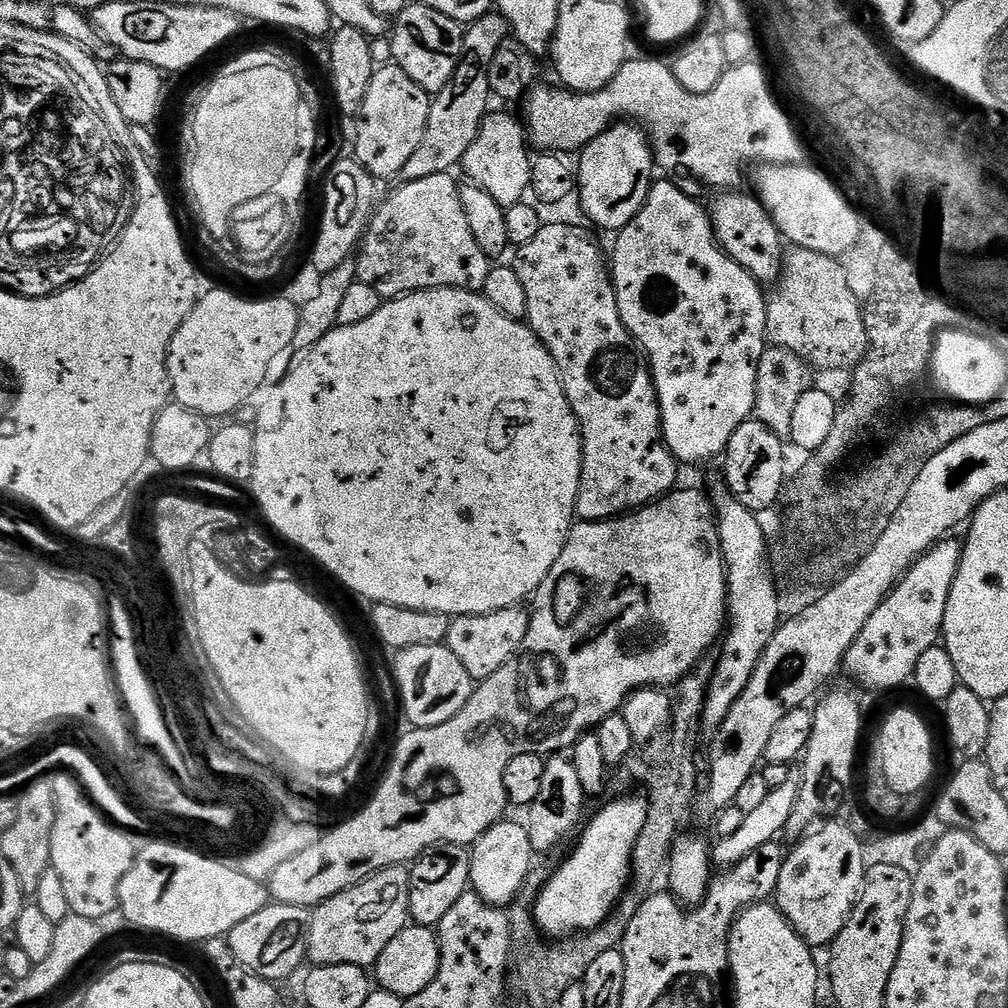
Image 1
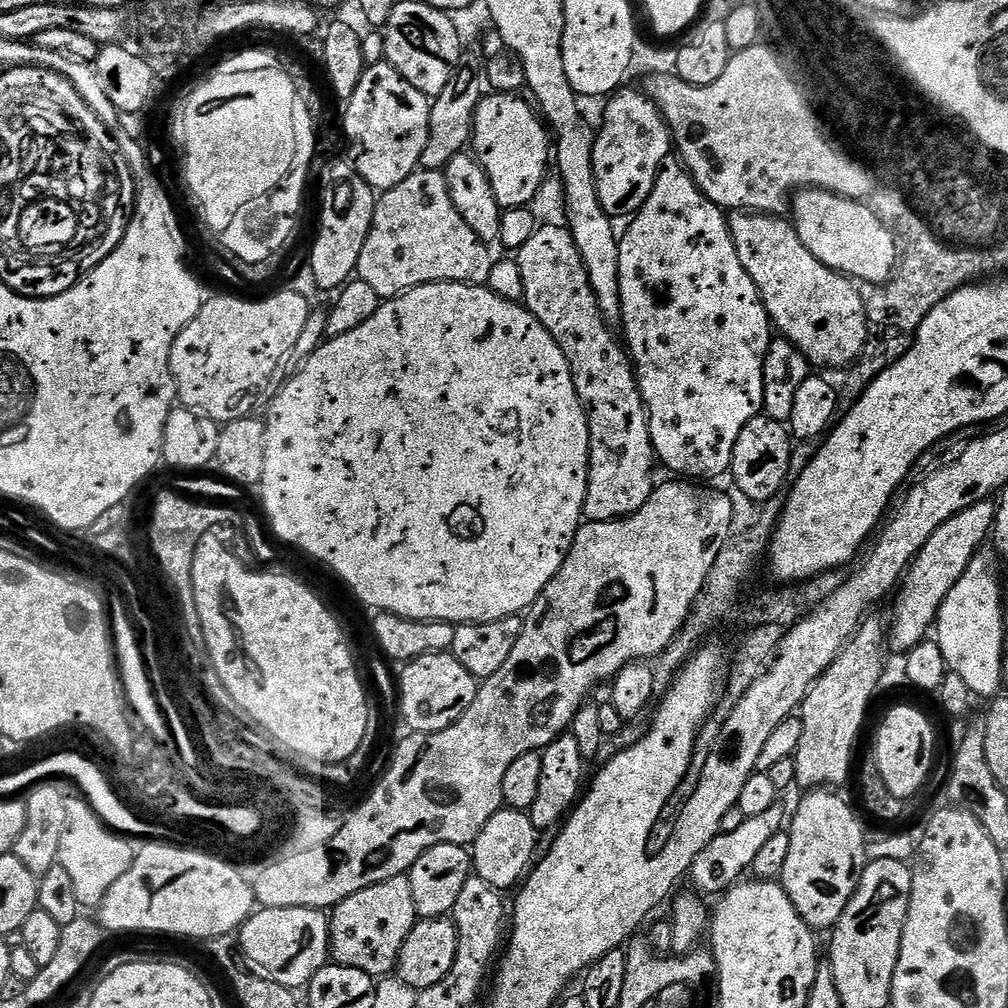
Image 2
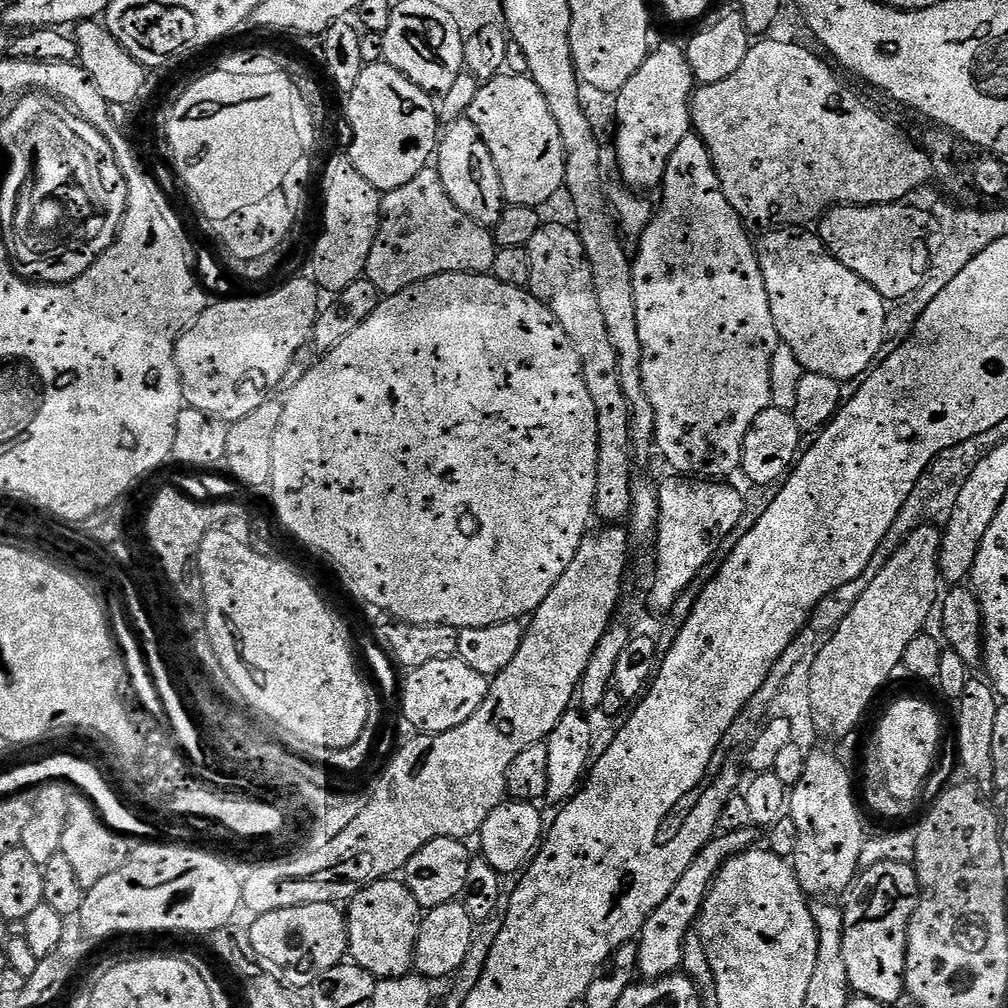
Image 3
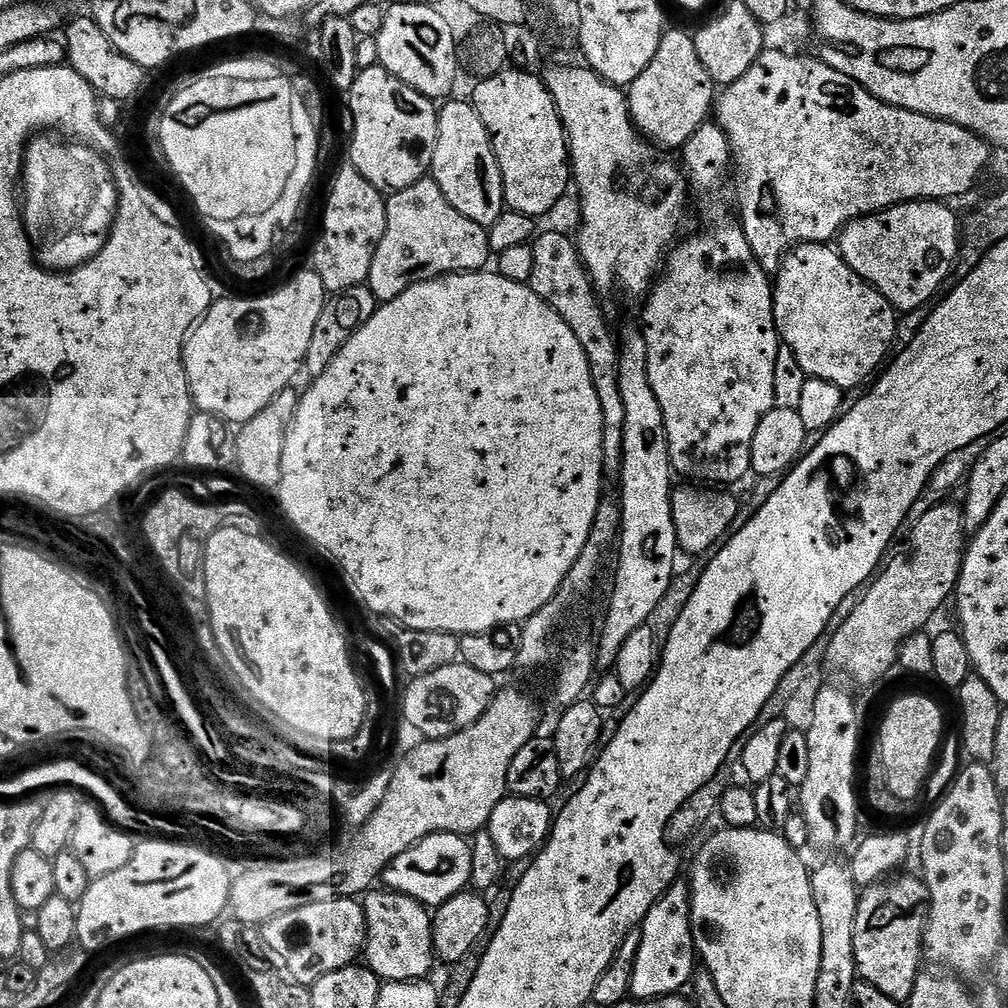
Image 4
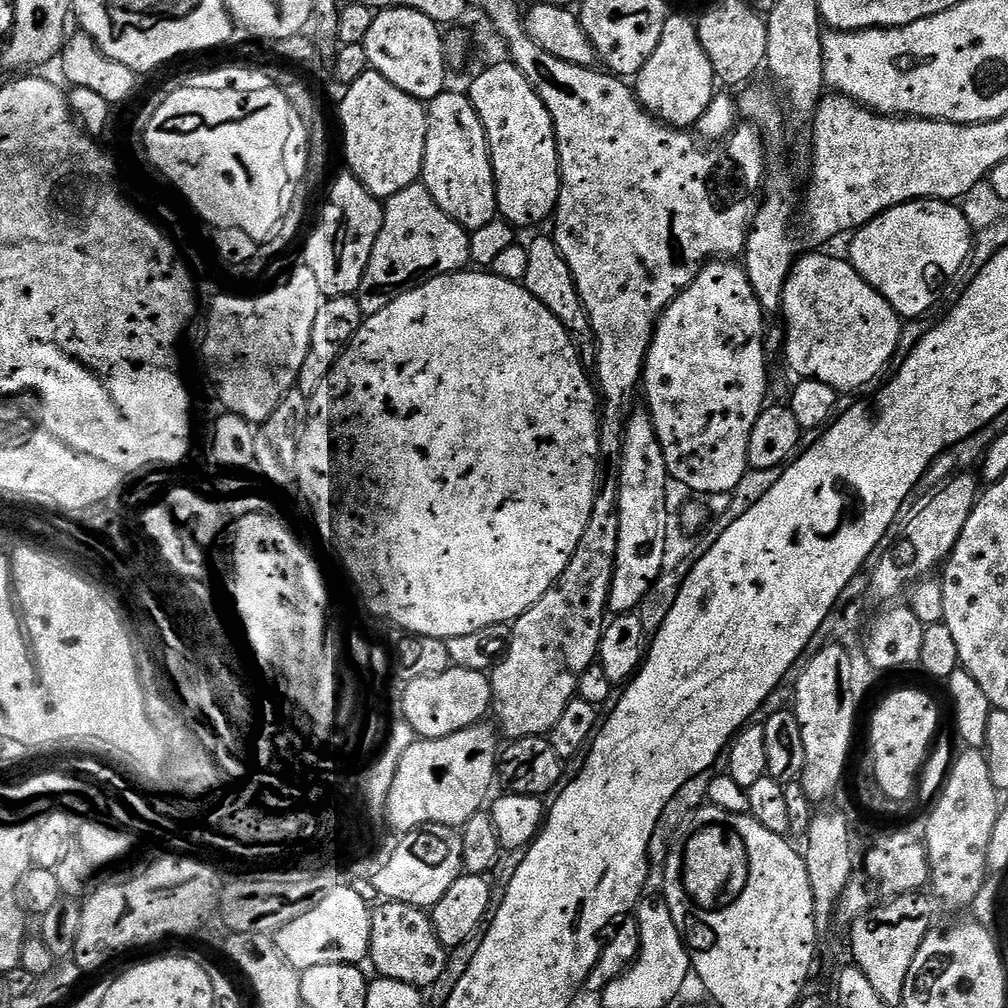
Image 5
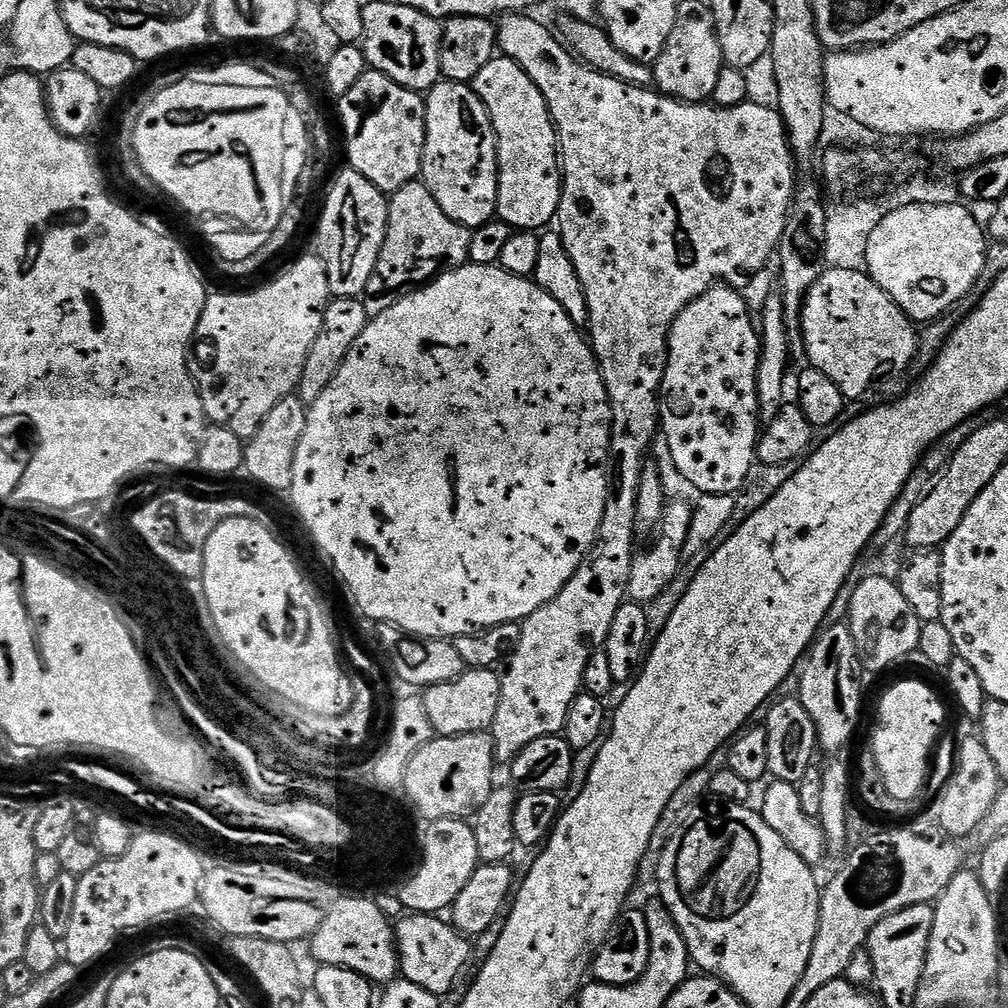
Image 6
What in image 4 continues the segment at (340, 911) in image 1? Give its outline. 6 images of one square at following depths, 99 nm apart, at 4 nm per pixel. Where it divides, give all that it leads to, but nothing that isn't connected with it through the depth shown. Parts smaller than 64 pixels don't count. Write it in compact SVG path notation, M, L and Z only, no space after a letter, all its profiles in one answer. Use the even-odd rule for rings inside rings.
M372 890L363 897L364 905L364 947L362 956L367 967L381 981L397 984L431 977L432 964L437 963L436 953L432 950L432 917L433 913L414 898L404 896L401 892L391 890Z

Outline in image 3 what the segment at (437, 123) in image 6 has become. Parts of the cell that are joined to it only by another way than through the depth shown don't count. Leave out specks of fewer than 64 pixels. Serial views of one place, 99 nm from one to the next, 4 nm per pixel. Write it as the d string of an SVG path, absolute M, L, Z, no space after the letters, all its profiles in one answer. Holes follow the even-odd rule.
M468 119L453 121L450 127L452 129L449 132L447 129L439 141L438 159L434 164L442 178L442 186L446 186L446 194L450 194L450 202L454 202L454 206L458 206L462 214L474 218L474 222L479 224L494 226L506 207L502 182L498 178L494 158L490 158L490 150L486 150L486 142L482 142L478 130Z

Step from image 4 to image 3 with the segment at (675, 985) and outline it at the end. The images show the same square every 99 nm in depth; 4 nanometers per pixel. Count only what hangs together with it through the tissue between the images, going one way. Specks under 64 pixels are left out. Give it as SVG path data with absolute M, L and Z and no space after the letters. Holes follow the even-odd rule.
M743 828L733 832L720 832L712 837L705 848L684 868L682 878L674 882L670 894L666 894L666 902L646 918L644 929L638 937L638 958L636 966L639 975L644 980L661 980L664 976L679 973L682 968L682 950L694 925L699 921L700 912L704 908L704 900L712 884L716 881L717 874L722 870L725 860L737 856L740 852L747 852L757 843L757 833L752 828Z

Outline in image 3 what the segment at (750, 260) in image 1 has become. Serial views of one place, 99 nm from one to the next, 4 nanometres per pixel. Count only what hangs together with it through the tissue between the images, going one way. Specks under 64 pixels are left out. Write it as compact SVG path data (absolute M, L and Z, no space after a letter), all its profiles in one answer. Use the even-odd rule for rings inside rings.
M783 227L765 231L763 235L761 235L764 237L762 237L761 240L758 240L756 257L760 260L762 282L766 282L766 298L770 298L770 314L774 314L774 326L780 335L781 345L789 347L790 350L794 352L794 357L801 363L805 372L826 374L826 378L834 378L841 382L856 379L856 381L859 381L861 377L863 377L865 373L877 363L878 357L881 355L880 347L882 347L883 344L886 344L884 327L888 321L889 309L886 307L884 296L878 294L878 290L874 290L874 286L870 286L870 282L862 282L862 278L858 278L858 274L854 274L854 270L846 270L846 266L842 266L842 262L838 262L838 258L832 256L832 251L824 245L824 242L820 239L819 235L817 235L815 231L808 231L812 230L805 230L803 227Z

